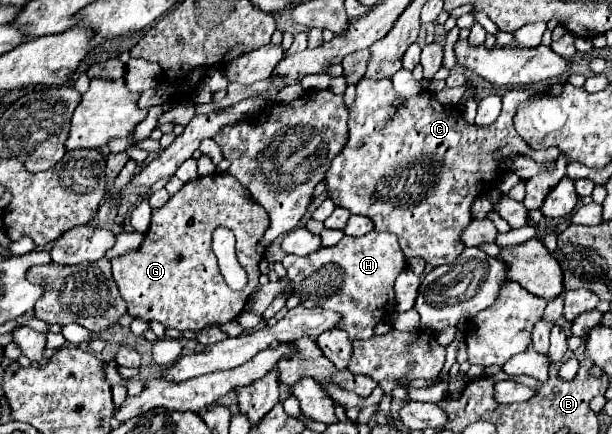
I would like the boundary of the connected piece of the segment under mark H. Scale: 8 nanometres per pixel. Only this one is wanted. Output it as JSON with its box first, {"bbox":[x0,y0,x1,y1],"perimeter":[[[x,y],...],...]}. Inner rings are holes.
{"bbox":[283,232,405,340],"perimeter":[[[369,232],[353,238],[343,236],[337,246],[319,248],[309,256],[285,256],[283,266],[287,278],[295,282],[295,294],[307,308],[321,306],[343,316],[337,328],[349,334],[349,340],[367,340],[373,336],[373,326],[385,320],[395,304],[393,282],[405,270],[405,258],[397,236],[391,232]]]}

